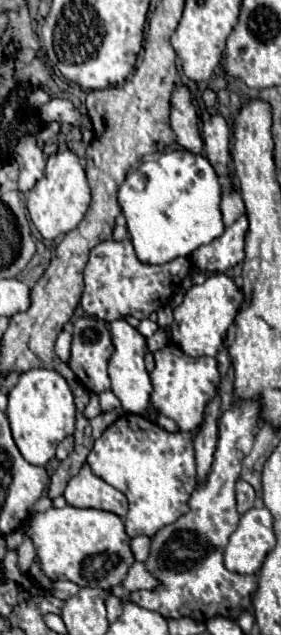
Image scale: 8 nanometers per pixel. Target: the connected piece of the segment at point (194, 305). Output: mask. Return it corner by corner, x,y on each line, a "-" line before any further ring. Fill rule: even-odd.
226,273
210,275
202,285
194,285
192,289
188,289
184,301
174,309
174,323
172,323
174,343
186,355
216,357
218,351
224,347
226,333
234,323
242,303
244,303
244,293
236,287
232,277
228,277

